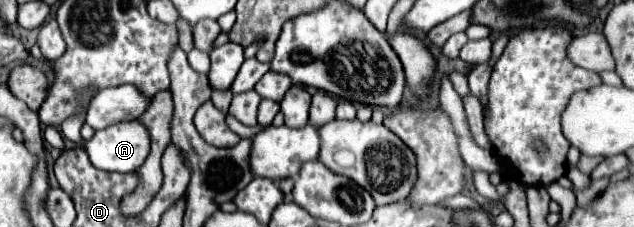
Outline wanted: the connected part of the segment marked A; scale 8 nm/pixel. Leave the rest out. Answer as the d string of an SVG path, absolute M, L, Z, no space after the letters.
M124 121L96 131L94 137L84 143L84 149L96 169L130 173L146 161L150 137L140 121Z

